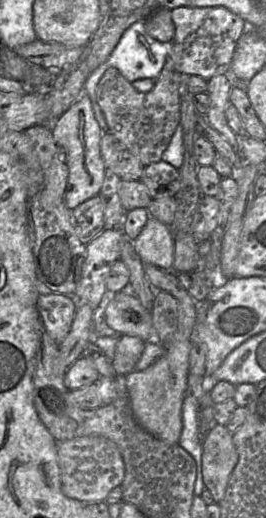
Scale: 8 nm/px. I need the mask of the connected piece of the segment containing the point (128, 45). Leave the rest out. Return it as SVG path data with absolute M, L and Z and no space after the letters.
M138 21L124 32L109 58L89 75L84 85L84 92L88 94L93 105L93 100L97 100L97 85L109 68L116 68L130 83L139 79L155 81L168 57L170 57L170 44L164 44L152 39L145 30L145 22Z

